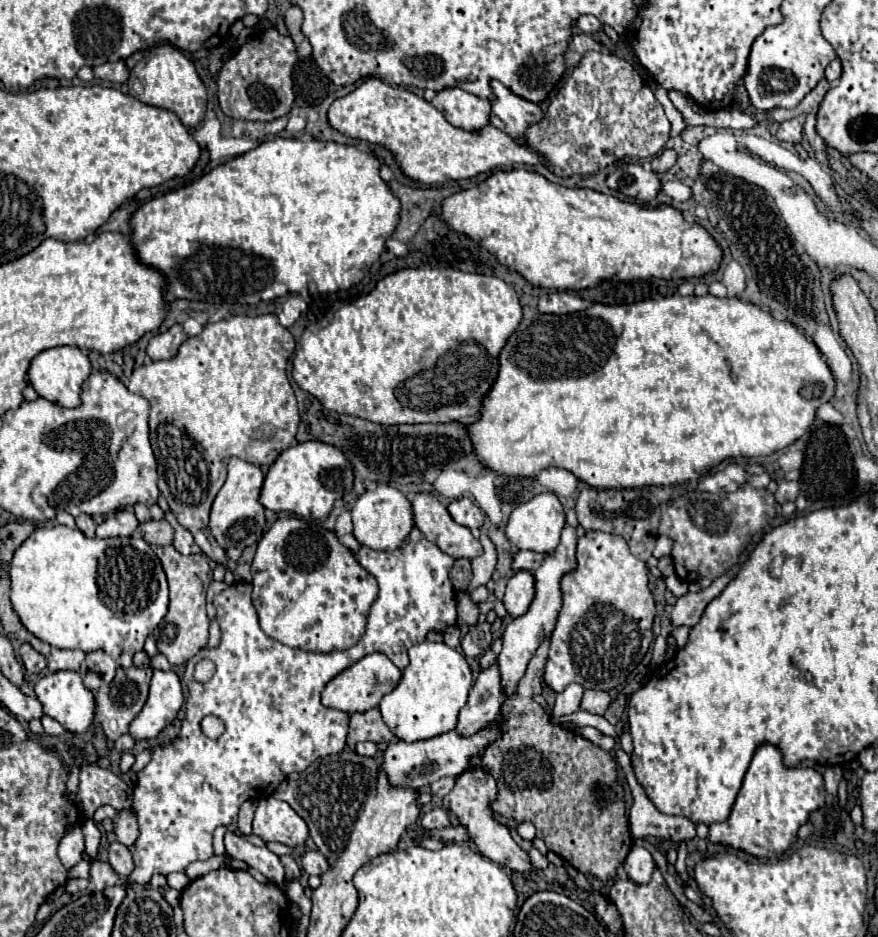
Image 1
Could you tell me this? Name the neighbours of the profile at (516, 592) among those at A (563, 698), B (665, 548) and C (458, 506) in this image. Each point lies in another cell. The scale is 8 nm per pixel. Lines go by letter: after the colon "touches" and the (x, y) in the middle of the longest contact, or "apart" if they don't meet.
A: apart
B: apart
C: apart

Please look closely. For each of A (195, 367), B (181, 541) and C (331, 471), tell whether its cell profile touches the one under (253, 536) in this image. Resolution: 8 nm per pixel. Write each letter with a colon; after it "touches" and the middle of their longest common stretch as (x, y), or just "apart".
A: touches (221, 488)
B: apart
C: touches (260, 491)

